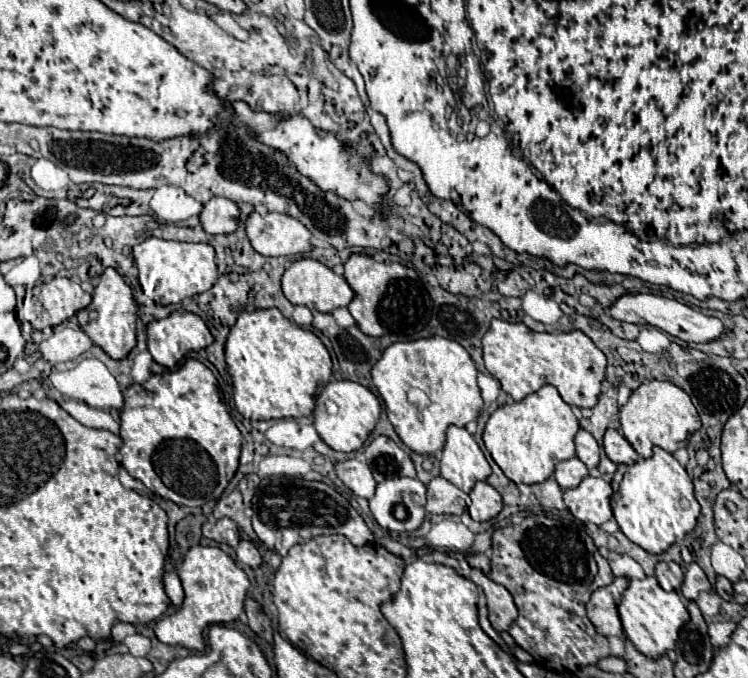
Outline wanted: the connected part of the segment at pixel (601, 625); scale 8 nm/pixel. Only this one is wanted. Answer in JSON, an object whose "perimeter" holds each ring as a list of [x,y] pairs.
{"perimeter":[[[614,578],[612,584],[602,586],[592,592],[592,598],[586,604],[588,618],[596,626],[596,630],[604,636],[620,636],[622,622],[618,620],[618,600],[622,592],[628,588],[628,578]]]}

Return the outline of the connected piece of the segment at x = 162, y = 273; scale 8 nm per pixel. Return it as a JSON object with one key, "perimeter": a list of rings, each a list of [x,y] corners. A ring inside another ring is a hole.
{"perimeter":[[[146,238],[142,244],[134,246],[134,262],[140,270],[140,286],[148,298],[156,304],[180,304],[186,296],[196,296],[212,288],[218,280],[216,254],[210,244],[190,244],[160,238]]]}

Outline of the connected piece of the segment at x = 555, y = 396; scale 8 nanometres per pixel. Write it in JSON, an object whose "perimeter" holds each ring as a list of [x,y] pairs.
{"perimeter":[[[552,384],[542,386],[522,402],[500,406],[488,420],[484,444],[502,472],[516,484],[538,484],[552,476],[556,462],[576,456],[574,436],[580,430],[572,408]]]}

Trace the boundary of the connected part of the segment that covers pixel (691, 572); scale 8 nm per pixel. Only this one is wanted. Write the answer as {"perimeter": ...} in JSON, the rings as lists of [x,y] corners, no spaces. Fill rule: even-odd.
{"perimeter":[[[690,564],[686,568],[686,574],[684,574],[684,584],[682,584],[682,594],[688,598],[688,600],[696,600],[700,592],[708,592],[712,590],[706,574],[702,572],[702,568],[698,564]]]}

